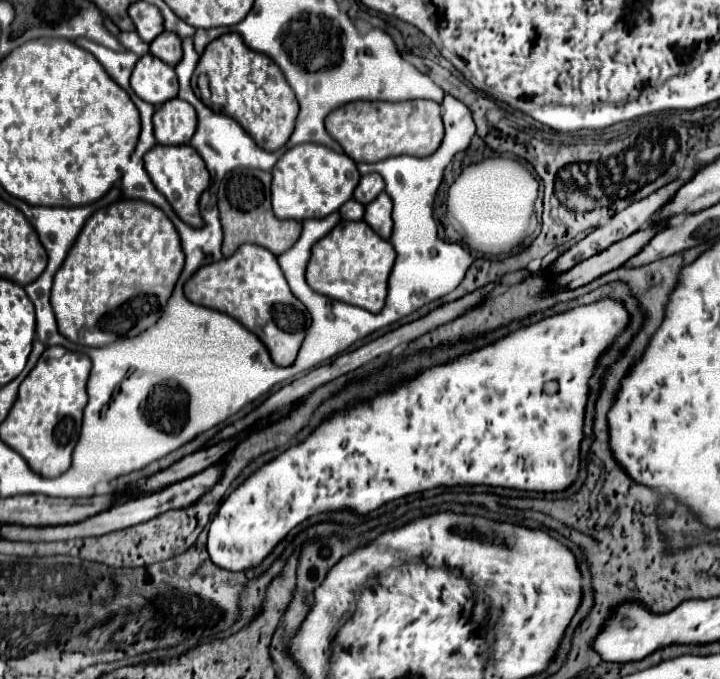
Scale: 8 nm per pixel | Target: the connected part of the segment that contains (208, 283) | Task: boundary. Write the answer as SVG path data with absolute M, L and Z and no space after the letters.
M242 245L232 257L200 267L184 285L184 293L192 303L226 313L256 333L276 365L288 367L296 361L310 327L310 313L290 291L276 257L268 249Z

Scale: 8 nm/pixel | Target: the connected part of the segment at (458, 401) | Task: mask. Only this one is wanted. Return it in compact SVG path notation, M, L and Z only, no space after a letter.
M602 299L582 305L522 327L494 345L468 353L448 365L432 367L414 381L402 383L394 391L376 397L372 403L362 403L334 415L304 443L284 451L228 495L210 523L210 559L222 569L244 571L260 565L274 545L310 515L346 507L368 513L390 499L438 485L484 483L526 491L566 489L574 481L580 465L578 451L588 379L598 357L618 337L626 323L628 311L620 301Z

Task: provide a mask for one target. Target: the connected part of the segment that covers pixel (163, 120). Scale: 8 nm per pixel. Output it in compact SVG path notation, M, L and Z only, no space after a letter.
M170 99L154 113L154 135L162 145L190 143L196 133L196 111L188 101Z

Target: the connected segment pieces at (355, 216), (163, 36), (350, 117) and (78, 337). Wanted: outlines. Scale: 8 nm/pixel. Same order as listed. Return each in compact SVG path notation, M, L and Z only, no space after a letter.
M350 199L348 203L344 203L344 205L342 205L340 215L342 215L342 219L360 221L360 219L364 217L364 205L362 205L362 203L358 203L358 201L354 201L354 199Z
M164 31L150 43L150 53L168 65L176 65L182 59L182 39L176 33Z
M424 99L410 103L346 103L326 117L326 129L356 163L378 163L394 155L428 157L440 147L444 137L440 105Z
M122 199L96 211L54 275L50 303L60 333L86 347L140 335L160 319L182 267L178 231L156 205Z

